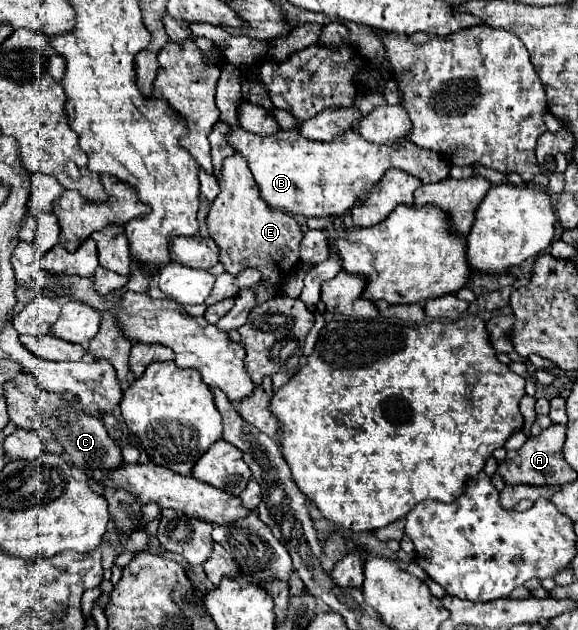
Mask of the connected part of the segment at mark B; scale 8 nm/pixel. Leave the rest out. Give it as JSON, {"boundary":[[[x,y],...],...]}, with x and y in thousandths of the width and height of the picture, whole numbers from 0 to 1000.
{"boundary":[[[401,202],[391,224],[405,243],[429,256],[439,287],[450,300],[453,316],[484,335],[522,341],[522,344],[588,344],[609,332],[616,313],[640,300],[668,268],[696,268],[730,290],[758,290],[775,281],[779,259],[765,246],[730,237],[716,227],[692,233],[651,230],[626,221],[619,211],[602,208],[574,227],[529,221],[516,205],[481,208],[481,214],[433,214],[419,202]]]}

